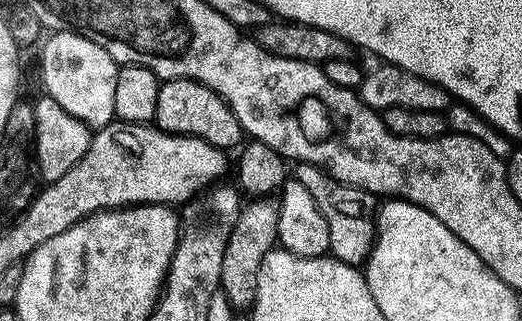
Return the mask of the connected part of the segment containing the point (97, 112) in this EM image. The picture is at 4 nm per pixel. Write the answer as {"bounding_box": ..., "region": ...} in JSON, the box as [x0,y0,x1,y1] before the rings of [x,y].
{"bounding_box":[43,32,121,131],"region":[[[55,32],[46,39],[46,42],[47,47],[43,50],[43,82],[47,85],[46,97],[57,100],[57,104],[61,104],[61,108],[65,108],[69,116],[77,116],[77,120],[90,126],[92,131],[103,130],[114,123],[117,82],[121,69],[119,63],[113,60],[113,56],[109,56],[109,52],[105,52],[105,48],[93,44],[93,40],[83,38],[79,34]]]}

